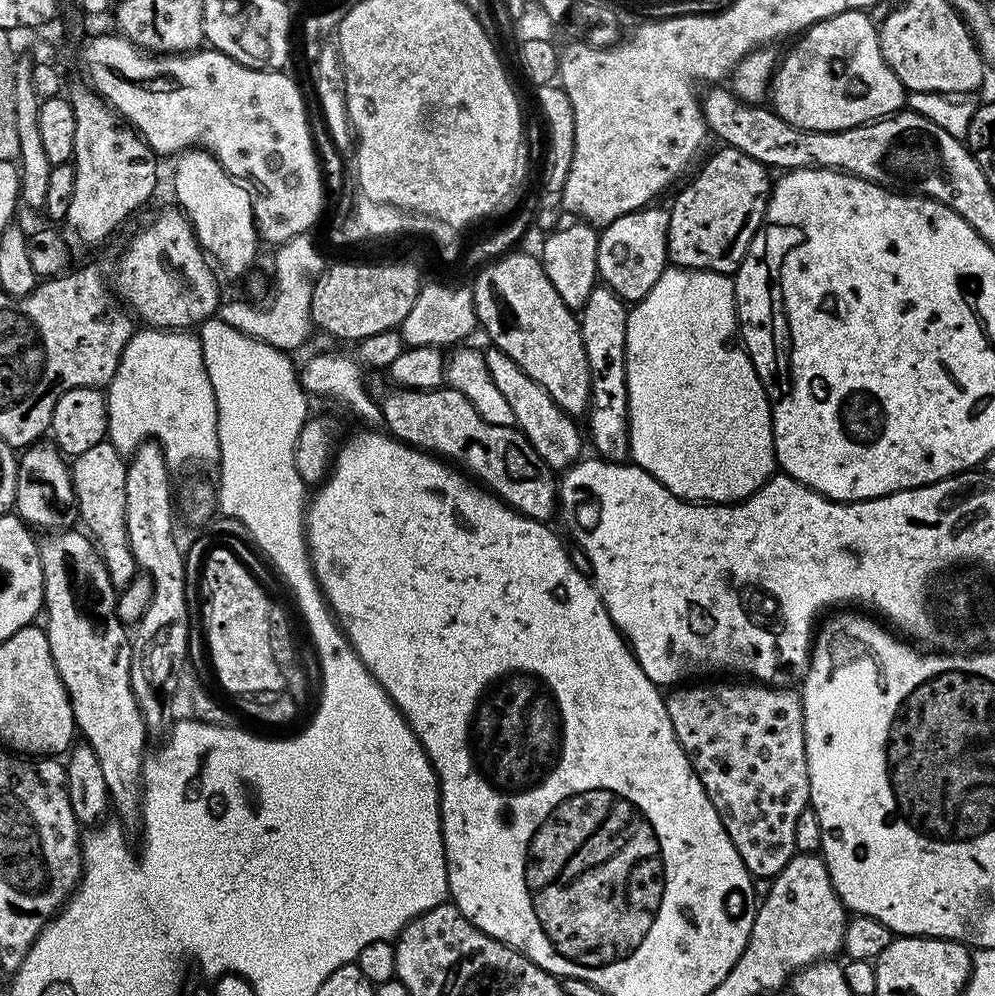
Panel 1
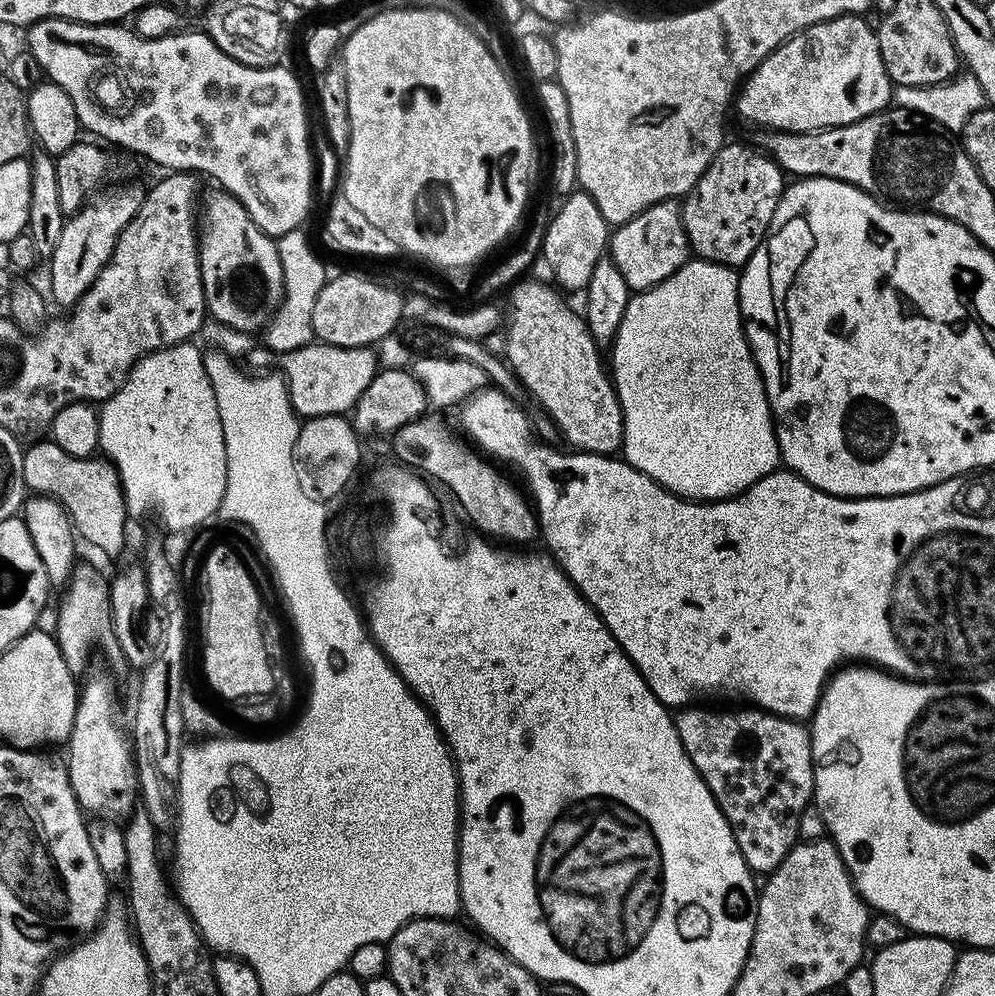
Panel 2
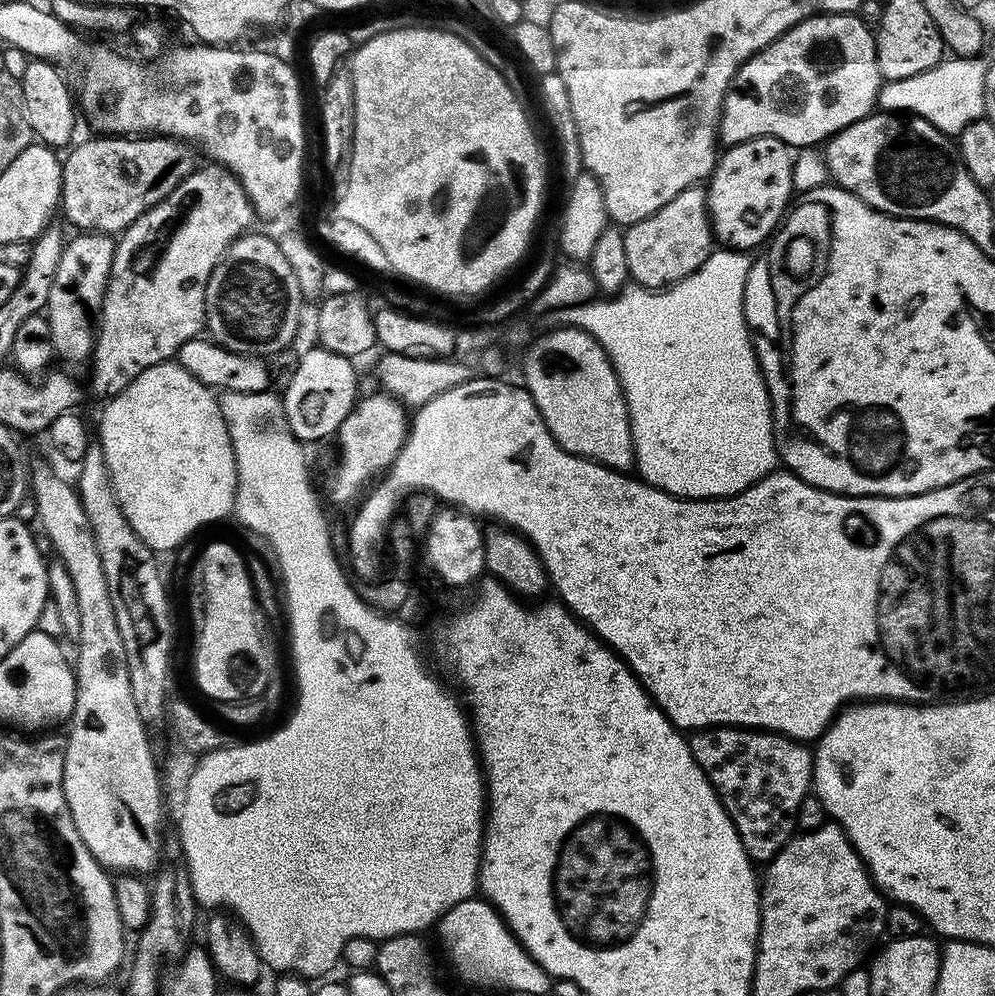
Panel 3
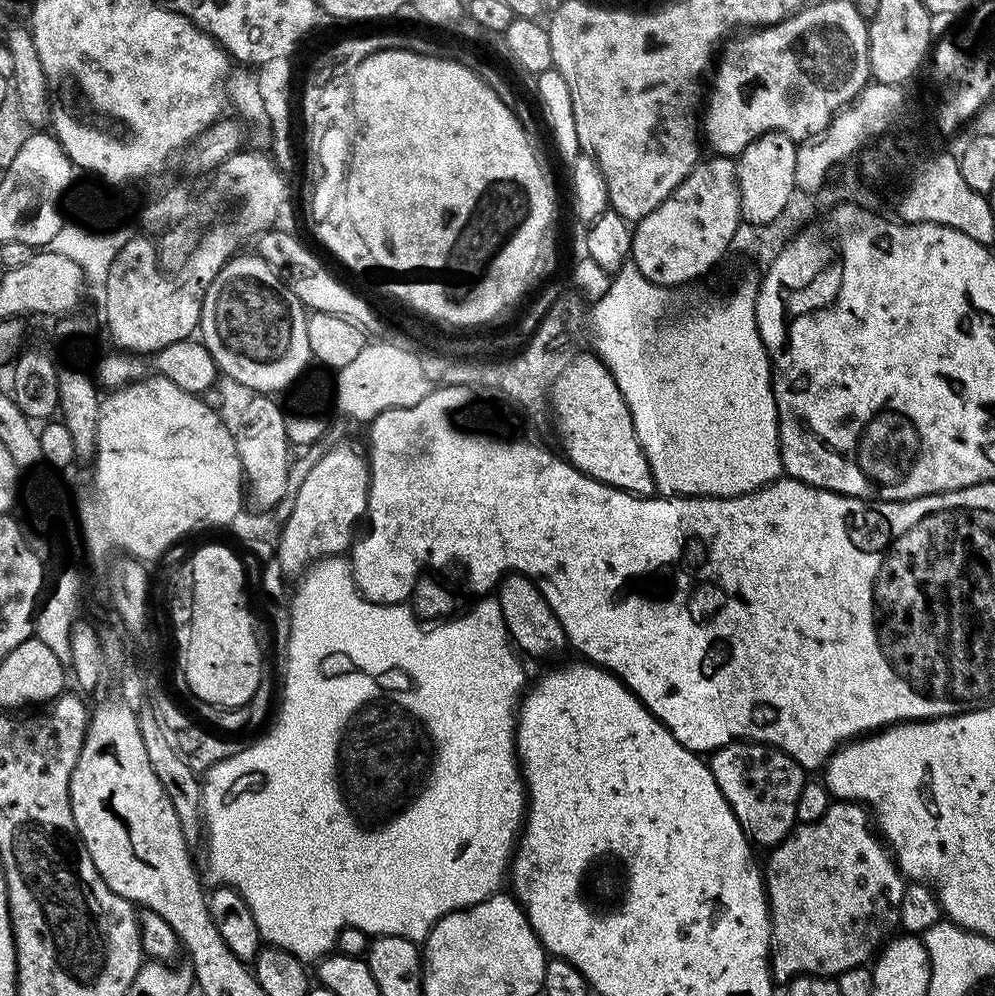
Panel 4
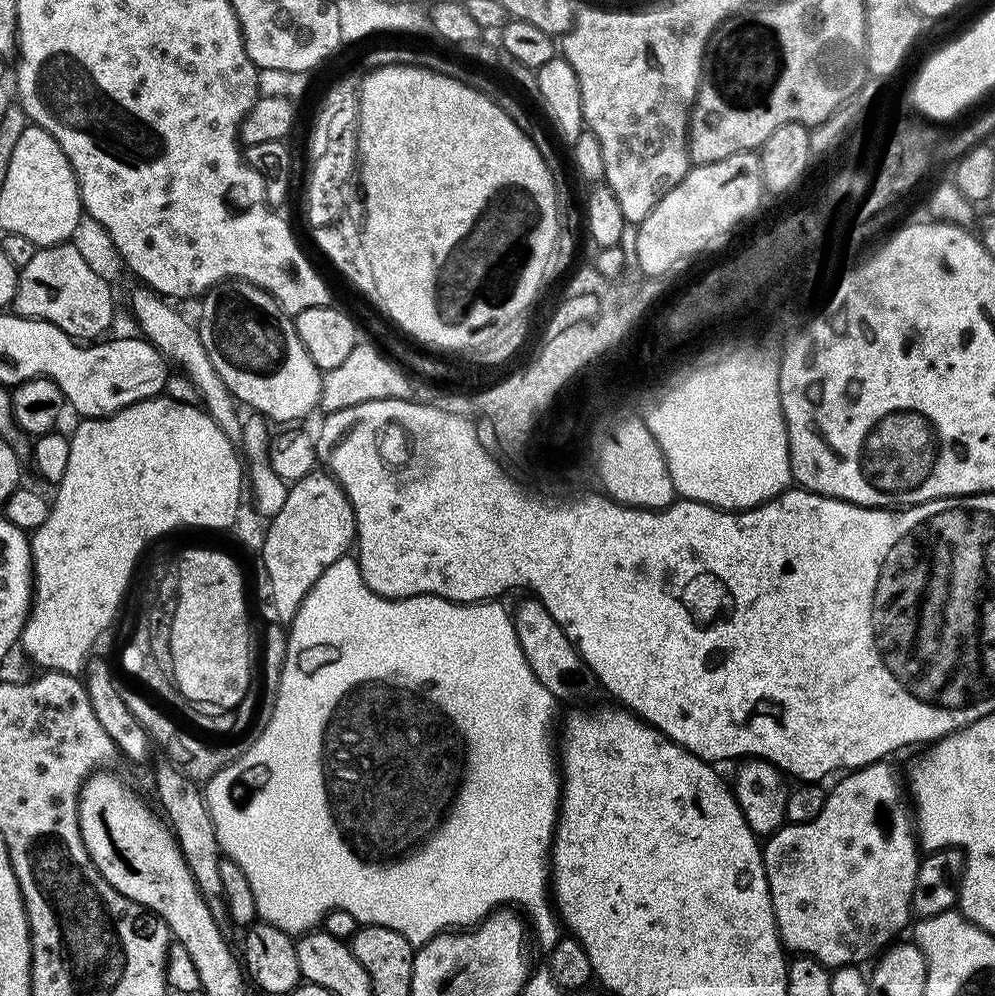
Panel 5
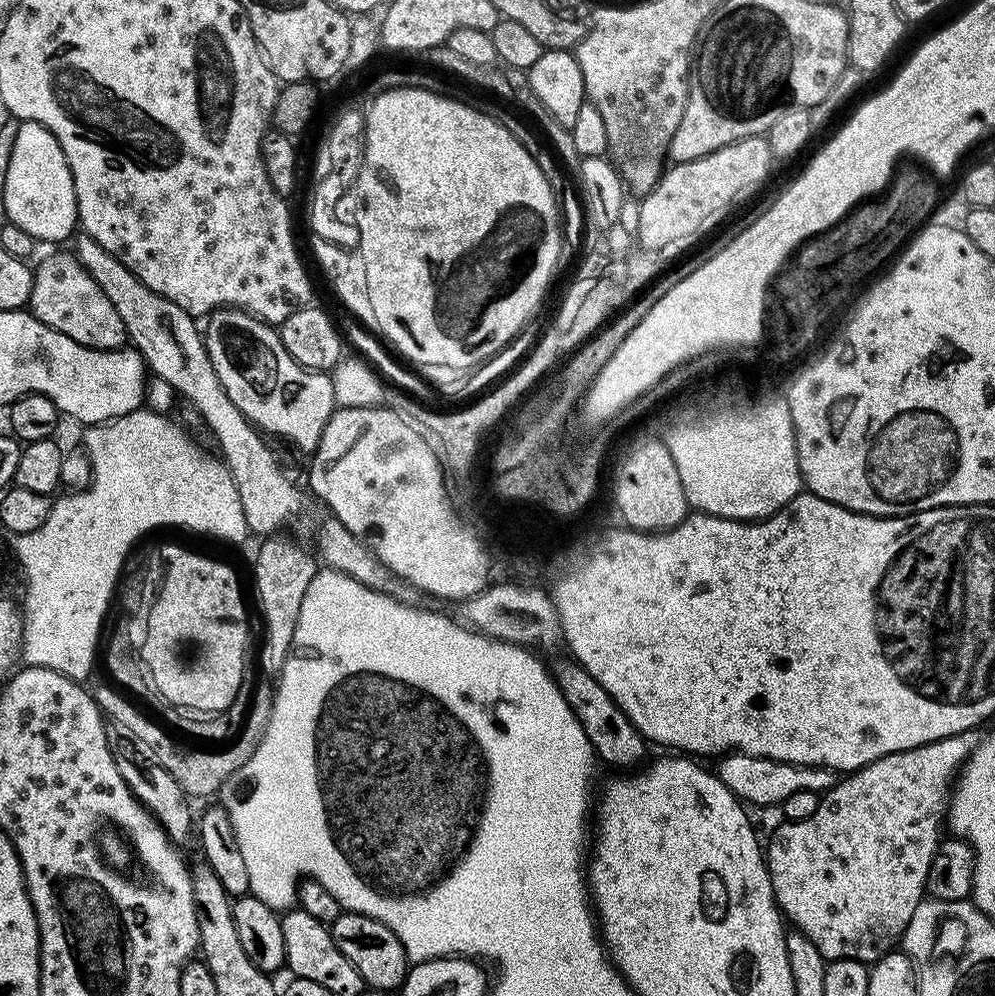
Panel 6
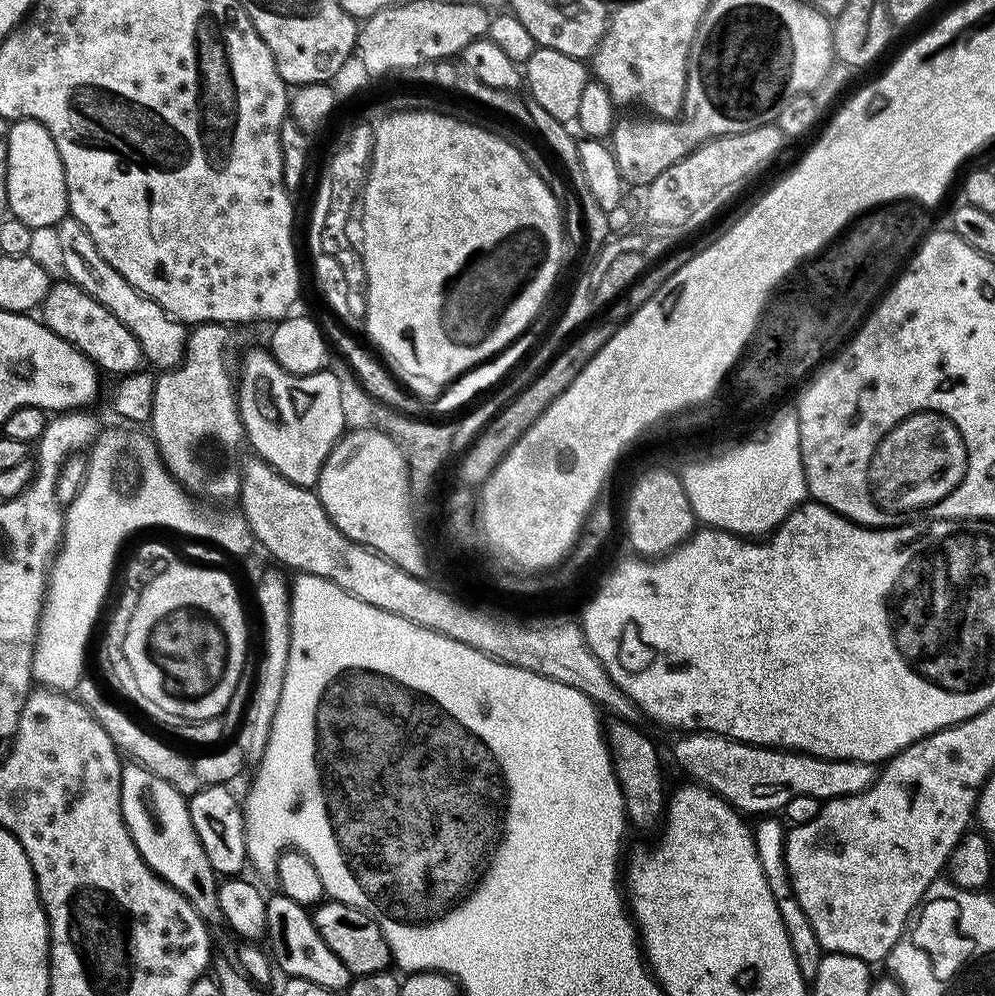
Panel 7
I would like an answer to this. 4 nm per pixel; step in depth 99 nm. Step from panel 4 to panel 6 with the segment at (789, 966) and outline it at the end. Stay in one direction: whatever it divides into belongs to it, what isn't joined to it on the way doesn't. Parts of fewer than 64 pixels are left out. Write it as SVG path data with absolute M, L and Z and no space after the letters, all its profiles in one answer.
M975 731L954 734L917 748L886 754L882 758L870 762L865 768L856 769L855 772L837 779L836 783L821 795L818 810L814 810L814 814L810 814L810 818L806 818L802 822L790 820L781 823L782 826L773 834L772 841L769 844L767 841L766 863L772 883L772 893L776 896L776 907L786 917L789 925L795 926L801 934L810 938L810 942L814 942L814 946L818 946L825 961L860 960L863 964L871 965L873 962L881 960L885 954L893 951L901 943L910 918L914 918L914 910L918 910L921 900L925 899L926 874L930 874L930 862L934 862L936 849L942 843L940 831L945 831L946 828L950 789L953 787L956 777L960 775L960 769L968 761L968 755L976 748L978 743L976 735Z

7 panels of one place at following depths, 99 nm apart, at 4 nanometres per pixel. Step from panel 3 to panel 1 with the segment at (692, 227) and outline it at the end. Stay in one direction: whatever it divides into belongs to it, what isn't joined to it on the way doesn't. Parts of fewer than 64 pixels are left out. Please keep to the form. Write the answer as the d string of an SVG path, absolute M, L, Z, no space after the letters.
M656 207L639 208L636 212L622 214L622 218L610 222L598 232L600 241L598 242L596 275L599 283L605 288L614 290L614 294L618 294L626 302L639 302L646 294L650 294L650 290L670 264L668 259L668 208Z

